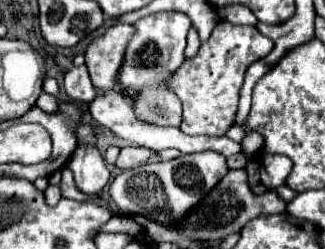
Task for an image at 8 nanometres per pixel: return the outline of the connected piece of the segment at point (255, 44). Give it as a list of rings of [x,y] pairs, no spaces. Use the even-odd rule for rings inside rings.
[[[220,20],[220,24],[212,30],[212,36],[206,40],[206,44],[200,46],[198,54],[190,60],[184,60],[176,76],[172,76],[170,80],[170,88],[178,94],[184,106],[182,132],[190,136],[224,134],[228,124],[232,124],[238,106],[238,92],[246,68],[254,60],[266,56],[270,50],[272,50],[272,40],[262,36],[256,28],[230,26],[226,24],[226,20]]]

